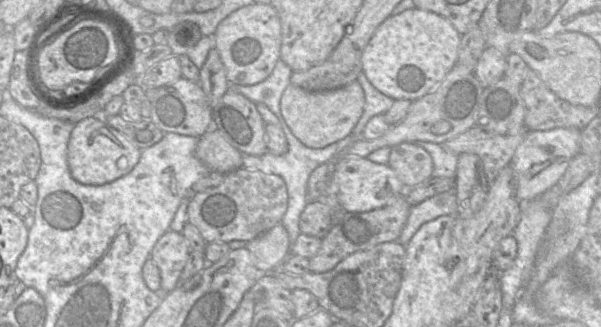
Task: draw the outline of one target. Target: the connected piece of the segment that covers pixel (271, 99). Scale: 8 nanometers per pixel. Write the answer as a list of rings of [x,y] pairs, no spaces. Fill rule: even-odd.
[[[279,59],[275,67],[272,71],[272,73],[262,82],[254,84],[254,85],[239,85],[239,84],[229,84],[229,87],[233,89],[234,91],[244,95],[246,98],[257,103],[264,103],[278,118],[282,129],[284,130],[283,122],[281,120],[281,108],[280,108],[280,100],[281,96],[284,92],[284,90],[288,87],[288,85],[291,83],[291,75],[293,73],[293,70],[281,59]]]

